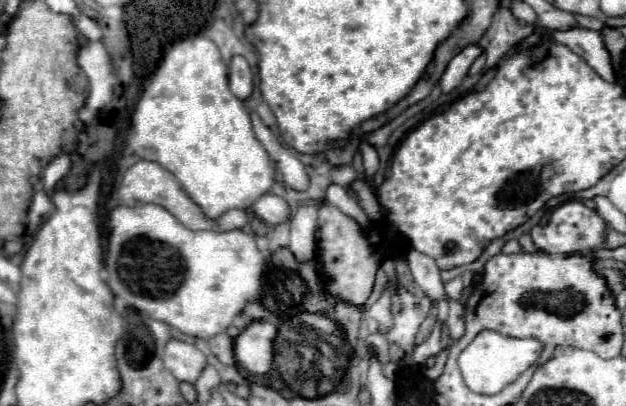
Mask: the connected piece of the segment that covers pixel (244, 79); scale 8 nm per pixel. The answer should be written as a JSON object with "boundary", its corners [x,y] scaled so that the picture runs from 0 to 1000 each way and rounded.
{"boundary":[[[372,138],[366,153],[366,217],[385,246],[395,246],[404,227],[404,182],[388,138]]]}

